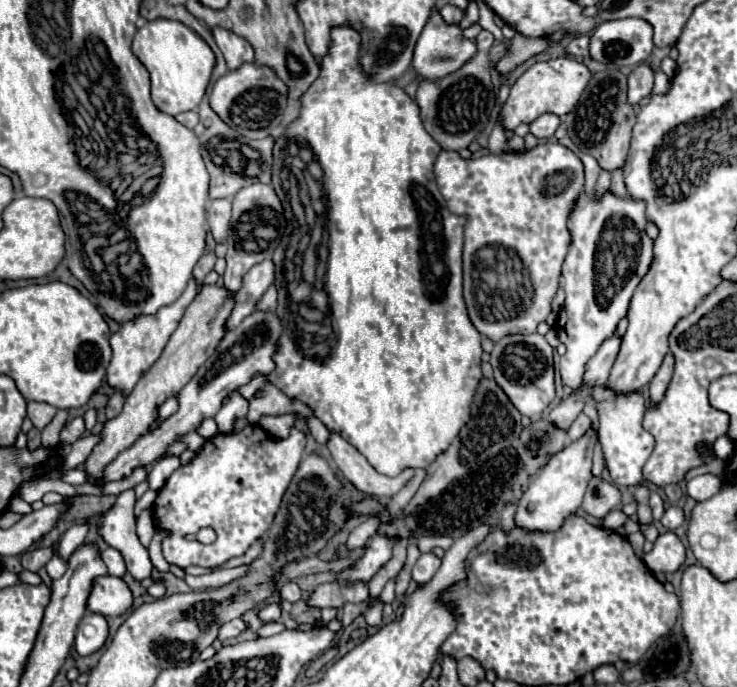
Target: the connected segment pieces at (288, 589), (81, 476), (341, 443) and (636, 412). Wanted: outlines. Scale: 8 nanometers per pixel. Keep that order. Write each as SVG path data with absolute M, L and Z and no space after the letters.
M295 583L283 585L283 589L281 589L279 593L281 593L283 599L287 599L287 601L291 601L291 603L297 603L297 601L301 599L301 589L299 589Z
M77 467L77 469L73 469L73 471L65 471L65 473L63 473L63 479L65 479L67 483L71 483L71 485L83 485L83 483L87 483L89 473L87 473L85 467Z
M333 431L329 433L327 449L333 461L337 463L337 467L341 469L341 473L355 487L371 495L393 497L413 477L413 469L407 469L407 473L401 473L399 477L385 477L377 473L351 443L347 443L339 433L333 433Z
M595 387L591 391L591 397L595 397L599 411L599 443L603 449L603 461L611 475L611 481L617 487L641 485L643 483L641 467L645 465L647 457L655 447L655 439L641 427L643 415L647 411L643 397L639 393L617 395L605 387Z

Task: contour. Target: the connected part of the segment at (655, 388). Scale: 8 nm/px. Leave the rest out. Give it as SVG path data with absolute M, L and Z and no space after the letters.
M667 353L667 357L663 359L661 369L659 369L657 375L651 379L651 383L649 383L649 393L651 393L651 401L653 401L653 403L657 403L657 401L663 399L663 393L665 393L669 381L671 381L671 375L673 375L673 363L675 363L673 355Z

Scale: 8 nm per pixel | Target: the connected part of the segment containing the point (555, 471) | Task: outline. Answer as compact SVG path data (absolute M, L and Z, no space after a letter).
M591 425L583 437L577 441L569 441L559 453L555 453L549 463L539 471L537 479L525 489L517 513L515 523L523 529L539 529L539 531L555 531L563 525L563 521L581 507L583 493L591 481L591 461L593 449L597 443L597 429Z

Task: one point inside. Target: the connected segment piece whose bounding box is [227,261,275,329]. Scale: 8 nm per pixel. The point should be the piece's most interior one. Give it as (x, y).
(261, 276)

